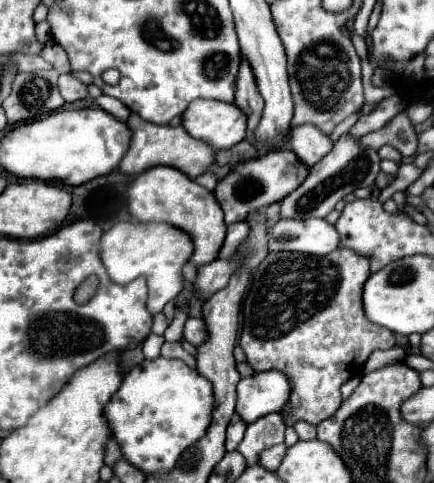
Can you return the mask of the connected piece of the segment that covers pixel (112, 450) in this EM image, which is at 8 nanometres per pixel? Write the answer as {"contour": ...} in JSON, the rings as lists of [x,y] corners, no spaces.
{"contour":[[[111,439],[109,443],[107,443],[107,453],[105,453],[105,465],[109,465],[109,467],[113,467],[115,465],[115,461],[119,461],[119,459],[123,459],[123,455],[121,455],[121,451],[119,451],[119,445]]]}

